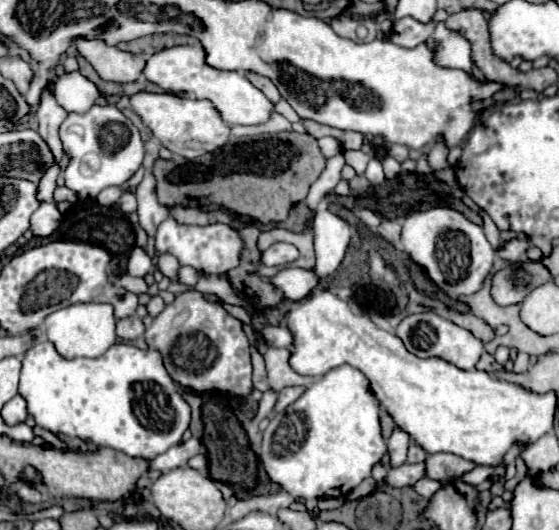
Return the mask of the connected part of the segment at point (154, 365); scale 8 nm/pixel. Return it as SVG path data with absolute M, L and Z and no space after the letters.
M39 341L23 355L19 395L27 403L27 413L41 429L63 433L69 439L77 437L145 461L151 461L169 447L179 445L191 421L191 407L165 371L161 353L155 349L139 349L131 343L115 343L97 359L65 359L57 353L51 341Z

